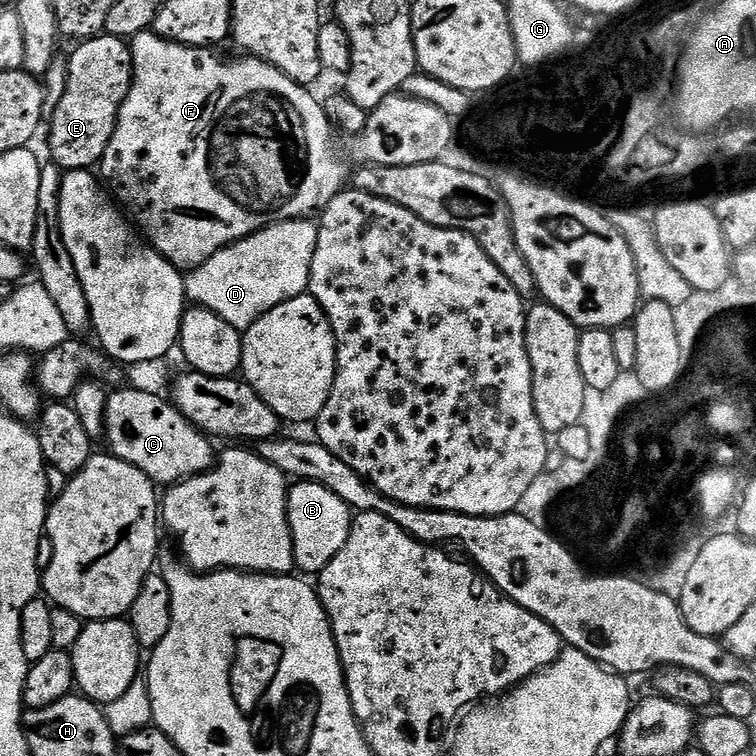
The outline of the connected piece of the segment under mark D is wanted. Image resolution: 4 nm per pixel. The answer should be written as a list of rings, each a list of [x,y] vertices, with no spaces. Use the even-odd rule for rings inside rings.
[[[308,218],[284,220],[280,224],[263,228],[260,232],[246,237],[245,240],[239,240],[236,244],[228,244],[222,250],[218,250],[218,254],[210,257],[205,264],[191,269],[184,276],[185,297],[195,307],[205,308],[218,314],[218,318],[230,322],[230,326],[247,330],[250,326],[254,326],[254,322],[258,322],[258,318],[262,318],[262,314],[274,310],[274,306],[308,292],[310,266],[318,242],[316,230],[317,225]]]

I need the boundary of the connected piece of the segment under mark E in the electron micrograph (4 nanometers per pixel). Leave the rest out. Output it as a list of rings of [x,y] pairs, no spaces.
[[[97,34],[77,44],[80,45],[73,50],[72,56],[67,57],[66,94],[62,94],[62,102],[58,102],[56,109],[50,113],[48,148],[52,151],[51,159],[61,169],[92,170],[95,164],[97,167],[103,161],[106,146],[110,146],[110,138],[116,129],[120,107],[132,85],[132,50],[129,41],[107,34]]]

